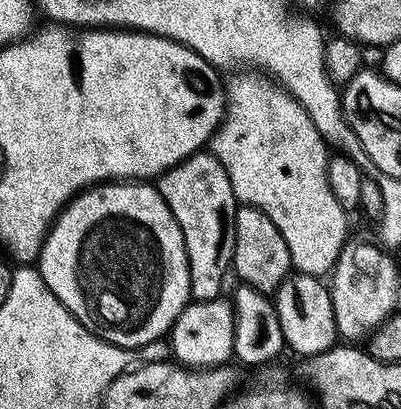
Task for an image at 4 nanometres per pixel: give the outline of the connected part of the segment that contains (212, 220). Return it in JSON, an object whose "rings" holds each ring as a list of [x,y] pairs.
{"rings":[[[198,152],[185,158],[179,165],[173,166],[156,179],[158,192],[167,200],[179,228],[183,232],[183,244],[189,261],[189,292],[196,301],[206,302],[212,298],[222,297],[225,286],[225,273],[230,273],[235,252],[235,216],[239,205],[231,180],[211,152]]]}

